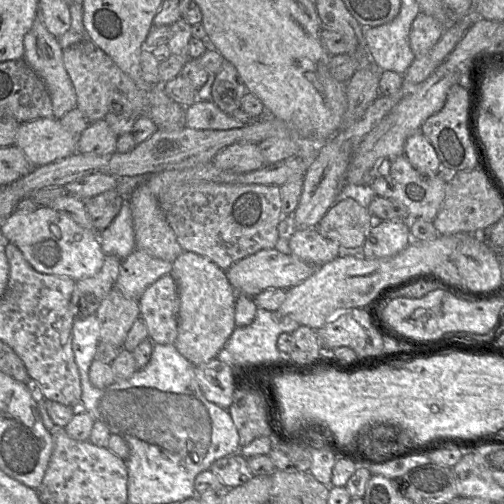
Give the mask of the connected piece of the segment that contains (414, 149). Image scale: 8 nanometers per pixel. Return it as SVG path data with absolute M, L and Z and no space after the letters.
M421 131L406 140L404 155L421 174L436 176L441 173L441 162L436 151Z

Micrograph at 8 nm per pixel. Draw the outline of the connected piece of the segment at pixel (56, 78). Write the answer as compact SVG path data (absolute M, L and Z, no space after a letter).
M39 6L33 25L24 36L23 44L23 60L45 83L52 100L53 117L59 120L67 112L77 107L77 96L72 81L64 67L63 48L60 46L58 39L46 29Z

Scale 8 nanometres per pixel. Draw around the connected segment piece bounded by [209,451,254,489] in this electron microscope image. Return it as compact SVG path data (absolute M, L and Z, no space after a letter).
M239 451L214 461L209 470L219 477L227 489L243 485L254 477L247 459Z

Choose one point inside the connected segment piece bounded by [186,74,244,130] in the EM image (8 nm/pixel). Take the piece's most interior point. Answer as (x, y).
(203, 114)

